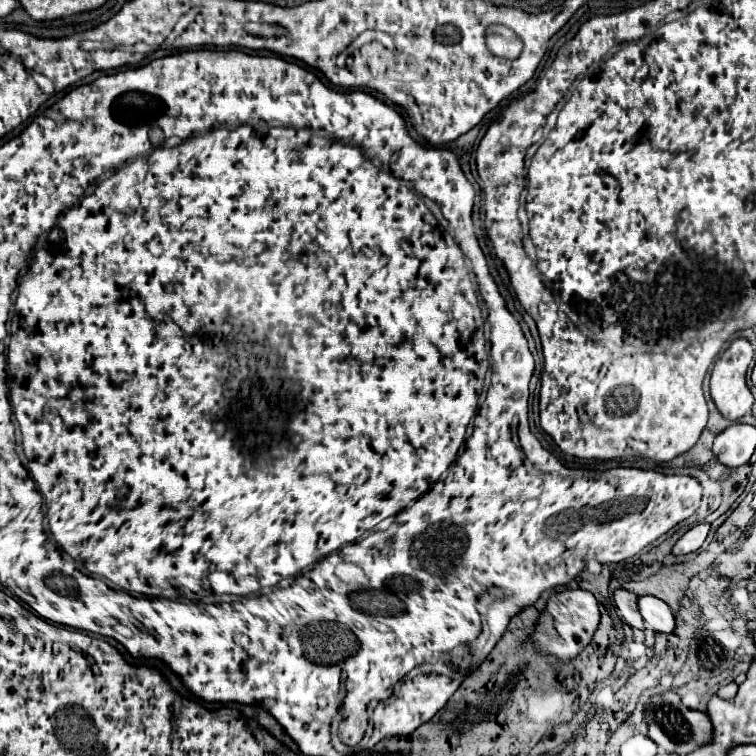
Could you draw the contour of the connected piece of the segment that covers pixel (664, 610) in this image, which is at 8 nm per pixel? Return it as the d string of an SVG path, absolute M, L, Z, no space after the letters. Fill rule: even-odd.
M652 595L638 597L638 611L640 611L644 623L648 625L648 629L652 629L656 633L672 633L674 631L674 625L676 625L674 613L658 597L652 597Z

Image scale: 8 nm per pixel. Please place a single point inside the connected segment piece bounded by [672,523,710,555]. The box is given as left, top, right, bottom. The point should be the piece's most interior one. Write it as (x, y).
(692, 540)

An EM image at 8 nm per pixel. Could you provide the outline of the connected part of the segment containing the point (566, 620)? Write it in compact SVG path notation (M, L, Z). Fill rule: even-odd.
M564 589L558 593L552 593L546 601L546 609L542 611L538 619L536 633L532 635L532 641L538 651L554 655L558 659L572 659L578 657L580 651L592 641L592 635L600 623L600 611L594 595L584 589Z

